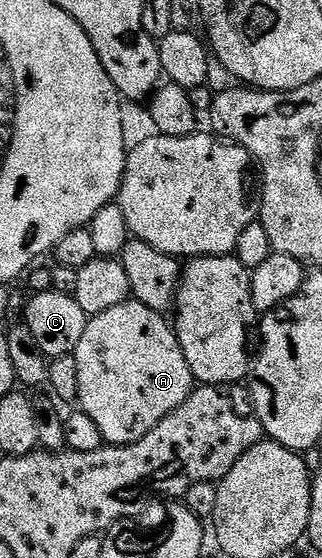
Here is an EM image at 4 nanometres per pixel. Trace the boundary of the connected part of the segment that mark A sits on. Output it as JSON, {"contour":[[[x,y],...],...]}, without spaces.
{"contour":[[[121,303],[105,313],[93,316],[84,329],[84,337],[80,337],[80,345],[72,352],[76,361],[76,369],[80,369],[80,393],[77,406],[104,433],[106,443],[119,447],[140,441],[172,409],[184,405],[184,401],[196,386],[194,375],[188,369],[188,361],[184,357],[184,349],[180,349],[178,335],[168,322],[166,315],[148,309],[143,303]]]}

